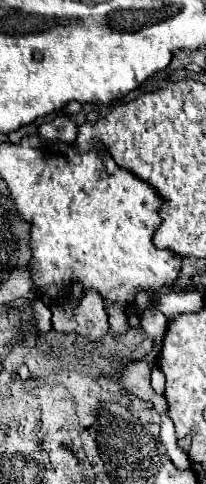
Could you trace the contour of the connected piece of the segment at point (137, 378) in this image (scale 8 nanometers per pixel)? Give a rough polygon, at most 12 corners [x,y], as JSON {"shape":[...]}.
{"shape":[[150,361],[128,363],[116,381],[124,391],[152,402],[160,415],[166,415],[165,397],[150,387]]}

